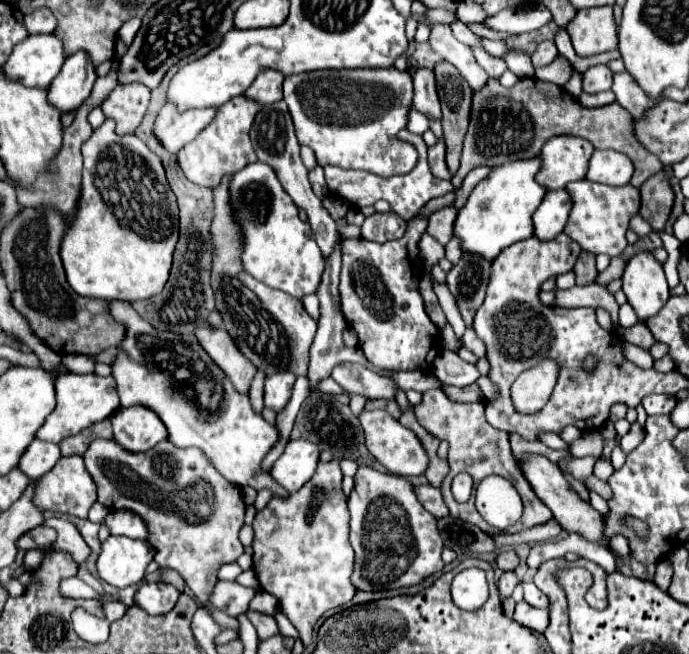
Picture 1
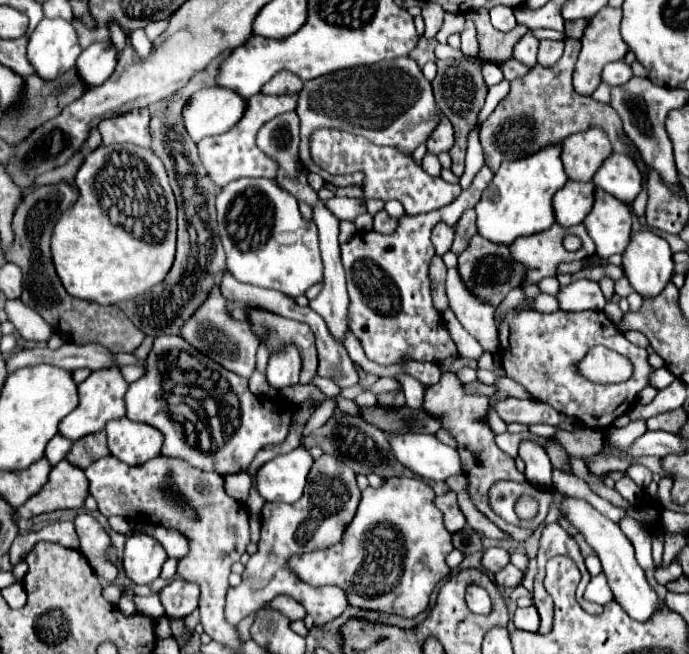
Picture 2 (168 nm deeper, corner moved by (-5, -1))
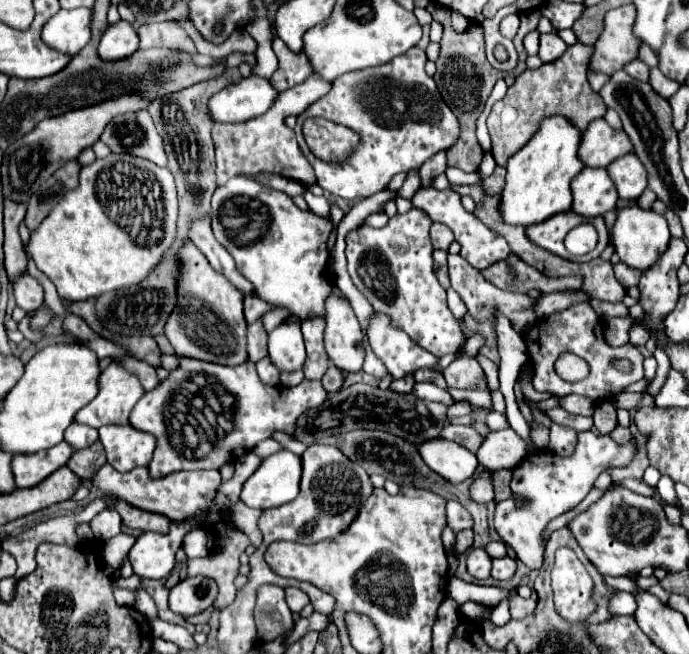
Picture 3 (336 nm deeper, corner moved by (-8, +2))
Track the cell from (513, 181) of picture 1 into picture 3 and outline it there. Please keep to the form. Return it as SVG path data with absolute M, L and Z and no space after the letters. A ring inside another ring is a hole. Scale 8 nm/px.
M552 116L544 120L540 132L536 132L536 136L532 136L532 140L508 160L506 184L502 190L502 200L498 204L500 218L506 224L532 226L570 210L570 180L584 168L584 164L576 156L578 142L580 132L576 132L576 128L568 124L568 120Z

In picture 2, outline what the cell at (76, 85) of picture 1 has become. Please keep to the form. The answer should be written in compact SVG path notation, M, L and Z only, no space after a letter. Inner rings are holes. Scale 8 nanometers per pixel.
M93 43L77 59L79 75L89 85L89 89L105 83L113 75L115 67L117 67L117 49L113 43Z

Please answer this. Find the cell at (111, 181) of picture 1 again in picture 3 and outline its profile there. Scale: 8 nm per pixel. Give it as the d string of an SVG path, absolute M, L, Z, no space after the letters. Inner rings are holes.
M120 152L96 160L80 170L80 186L62 196L60 204L56 204L50 216L30 236L26 250L34 258L38 270L54 282L60 298L78 302L86 298L98 298L104 292L140 284L140 280L148 278L148 274L172 248L176 240L176 222L176 184L168 168L160 168L150 160Z

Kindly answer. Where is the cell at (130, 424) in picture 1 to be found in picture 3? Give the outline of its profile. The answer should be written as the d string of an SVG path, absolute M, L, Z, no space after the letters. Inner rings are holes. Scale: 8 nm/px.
M108 424L100 430L100 442L106 448L108 464L120 472L128 472L138 466L148 466L156 440L148 432L140 432L130 424Z

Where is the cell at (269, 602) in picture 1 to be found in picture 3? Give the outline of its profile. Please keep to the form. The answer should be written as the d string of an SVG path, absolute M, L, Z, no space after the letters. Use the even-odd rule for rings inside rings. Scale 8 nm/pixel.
M288 588L288 606L292 612L300 612L308 604L308 596L298 588Z

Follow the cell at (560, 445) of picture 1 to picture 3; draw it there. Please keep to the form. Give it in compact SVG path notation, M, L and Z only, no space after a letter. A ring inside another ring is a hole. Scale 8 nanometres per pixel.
M496 410L488 412L488 426L490 426L490 430L504 430L504 428L508 428L506 414L496 412Z

